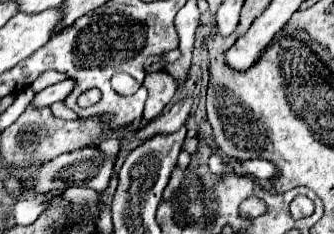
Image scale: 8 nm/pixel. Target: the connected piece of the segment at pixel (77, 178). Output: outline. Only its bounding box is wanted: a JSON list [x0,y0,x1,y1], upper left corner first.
[32,145,116,195]

